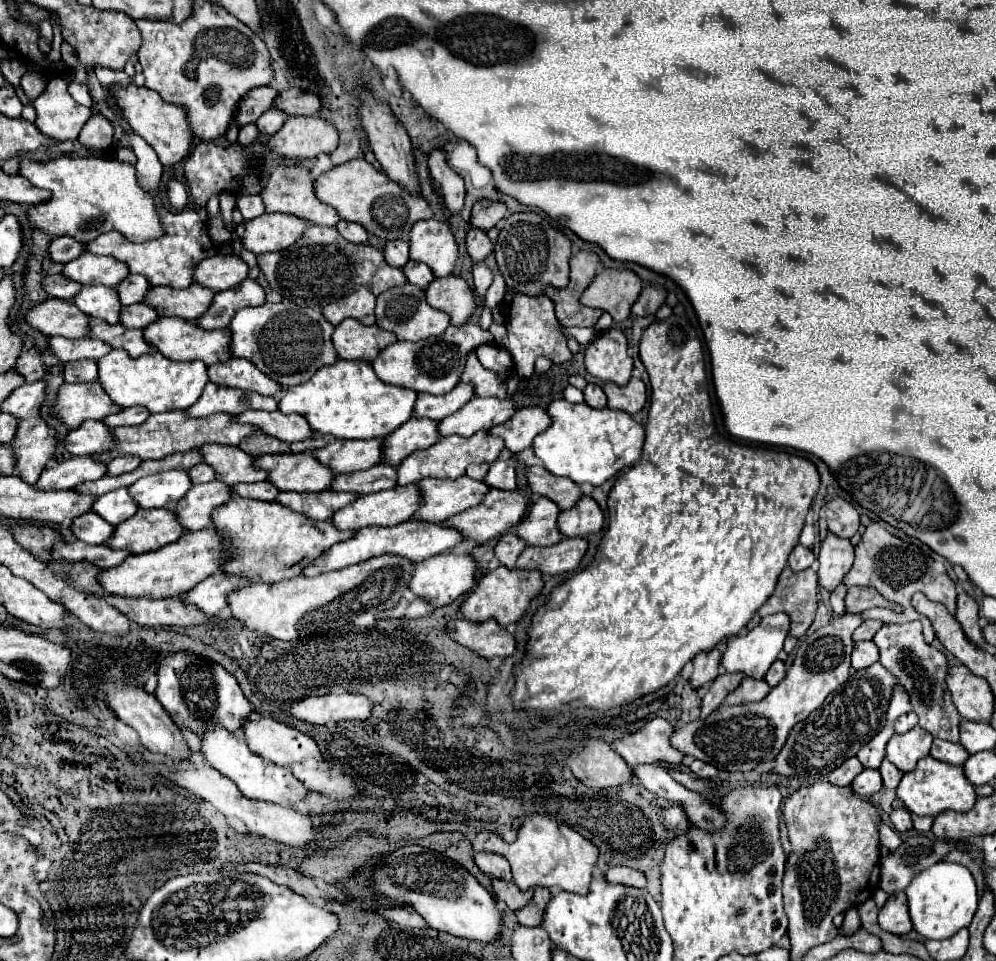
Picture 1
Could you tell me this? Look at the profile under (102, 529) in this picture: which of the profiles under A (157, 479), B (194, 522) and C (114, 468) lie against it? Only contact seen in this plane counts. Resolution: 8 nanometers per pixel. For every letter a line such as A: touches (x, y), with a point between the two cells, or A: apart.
A: apart
B: apart
C: apart

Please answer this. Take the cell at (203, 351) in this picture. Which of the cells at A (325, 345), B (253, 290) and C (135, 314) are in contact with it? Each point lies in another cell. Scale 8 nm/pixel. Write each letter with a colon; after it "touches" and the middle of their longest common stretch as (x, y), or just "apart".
A: touches (229, 343)
B: touches (209, 329)
C: touches (150, 322)

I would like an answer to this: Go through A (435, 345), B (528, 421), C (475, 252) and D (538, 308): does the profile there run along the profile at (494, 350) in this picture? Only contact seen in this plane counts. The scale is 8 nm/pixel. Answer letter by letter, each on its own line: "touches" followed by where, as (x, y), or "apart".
A: touches (482, 344)
B: apart
C: apart
D: touches (511, 358)

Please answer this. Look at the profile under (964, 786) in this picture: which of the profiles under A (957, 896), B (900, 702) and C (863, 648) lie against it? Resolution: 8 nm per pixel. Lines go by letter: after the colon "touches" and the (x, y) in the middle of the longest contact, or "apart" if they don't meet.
A: apart
B: apart
C: apart

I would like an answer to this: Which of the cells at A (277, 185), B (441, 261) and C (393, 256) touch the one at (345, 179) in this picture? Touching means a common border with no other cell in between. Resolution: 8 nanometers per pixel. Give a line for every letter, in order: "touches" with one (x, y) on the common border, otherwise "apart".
A: touches (324, 202)
B: touches (417, 221)
C: touches (392, 239)

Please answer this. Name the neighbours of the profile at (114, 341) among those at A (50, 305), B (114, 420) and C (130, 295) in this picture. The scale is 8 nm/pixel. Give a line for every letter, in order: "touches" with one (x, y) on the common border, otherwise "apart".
A: touches (88, 326)
B: apart
C: apart

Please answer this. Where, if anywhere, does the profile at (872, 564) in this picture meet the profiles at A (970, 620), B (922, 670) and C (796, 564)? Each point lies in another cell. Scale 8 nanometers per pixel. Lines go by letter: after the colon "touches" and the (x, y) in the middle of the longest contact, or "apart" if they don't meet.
A: touches (956, 602)
B: touches (903, 622)
C: apart

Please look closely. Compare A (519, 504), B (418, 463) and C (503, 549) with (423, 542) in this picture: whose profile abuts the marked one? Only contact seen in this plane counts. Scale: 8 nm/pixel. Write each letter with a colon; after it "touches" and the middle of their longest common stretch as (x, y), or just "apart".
A: touches (454, 528)
B: apart
C: apart

